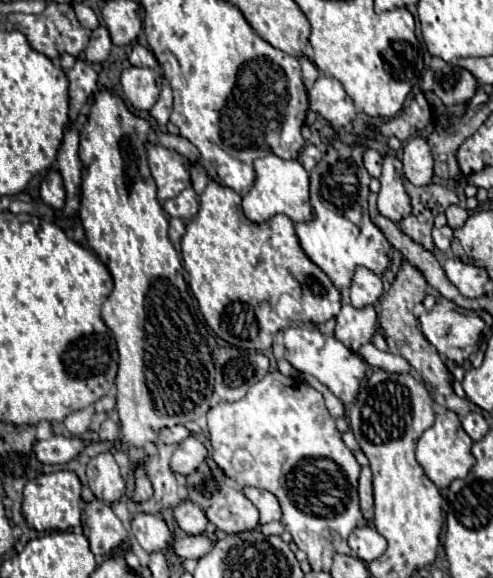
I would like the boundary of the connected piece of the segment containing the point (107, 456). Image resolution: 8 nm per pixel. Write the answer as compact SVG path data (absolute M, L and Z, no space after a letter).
M99 453L87 463L89 487L99 501L115 503L125 495L127 483L111 453Z

